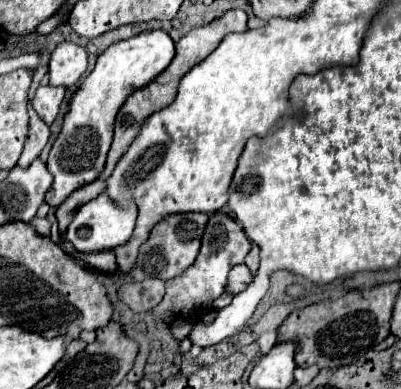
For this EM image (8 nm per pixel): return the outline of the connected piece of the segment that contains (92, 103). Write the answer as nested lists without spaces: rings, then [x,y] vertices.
[[[147,31],[131,39],[121,39],[103,55],[99,55],[93,71],[75,91],[63,121],[63,129],[51,147],[47,167],[55,181],[51,191],[45,195],[47,205],[59,207],[75,189],[97,179],[99,171],[105,167],[107,151],[113,141],[113,123],[117,111],[133,91],[145,87],[159,73],[163,73],[173,61],[173,55],[175,43],[165,31]]]

